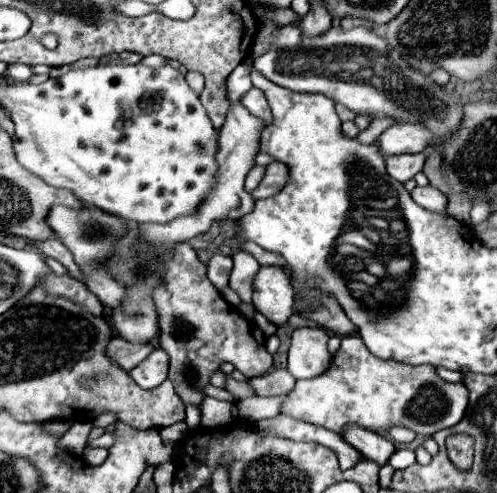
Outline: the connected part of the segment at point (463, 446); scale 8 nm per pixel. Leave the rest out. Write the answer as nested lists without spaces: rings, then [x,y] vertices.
[[[453,434],[445,440],[449,460],[455,464],[455,468],[467,472],[473,466],[473,454],[475,454],[475,442],[467,434]]]

